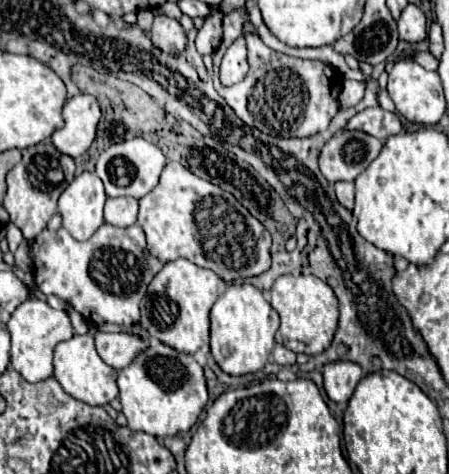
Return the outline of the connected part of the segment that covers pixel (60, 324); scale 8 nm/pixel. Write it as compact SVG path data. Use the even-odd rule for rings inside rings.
M29 299L27 303L21 303L17 311L11 315L7 329L11 333L11 367L31 383L43 381L53 375L55 345L75 335L67 311L57 311L47 301L39 299Z

